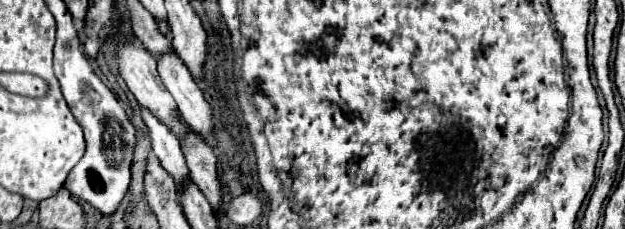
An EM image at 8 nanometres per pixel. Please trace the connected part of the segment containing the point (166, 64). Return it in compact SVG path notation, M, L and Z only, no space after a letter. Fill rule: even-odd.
M175 49L161 53L157 71L167 91L173 95L183 119L195 133L199 133L207 141L207 145L213 147L215 137L211 125L211 109L203 97L203 91L193 81L193 75L189 73L189 69L185 69L185 63L181 63L181 57L177 57Z

